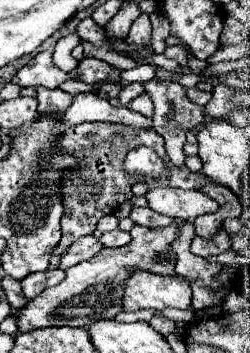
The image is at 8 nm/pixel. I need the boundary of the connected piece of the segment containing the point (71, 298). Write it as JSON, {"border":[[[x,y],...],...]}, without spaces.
{"border":[[[177,224],[165,228],[131,228],[131,242],[123,248],[102,248],[97,256],[65,270],[65,280],[57,286],[45,288],[35,300],[17,312],[19,332],[29,332],[47,326],[89,326],[101,318],[115,318],[123,310],[121,306],[121,282],[129,276],[131,268],[149,270],[153,274],[175,274],[175,256],[171,256],[169,244],[177,238]]]}

